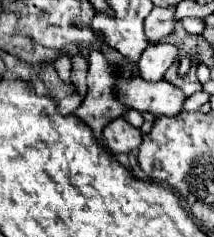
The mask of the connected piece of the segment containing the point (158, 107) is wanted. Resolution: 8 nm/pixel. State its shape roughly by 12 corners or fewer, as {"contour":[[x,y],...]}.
{"contour":[[137,72],[119,98],[153,116],[179,116],[185,94],[165,80],[147,84]]}

